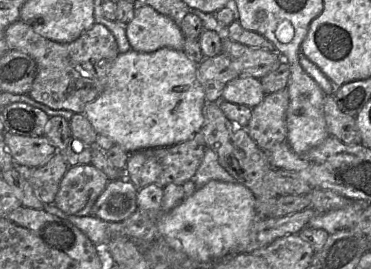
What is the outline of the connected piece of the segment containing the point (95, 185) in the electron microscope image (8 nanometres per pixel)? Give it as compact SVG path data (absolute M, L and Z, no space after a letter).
M91 163L71 166L52 204L69 215L92 216L93 206L108 182L106 175Z

